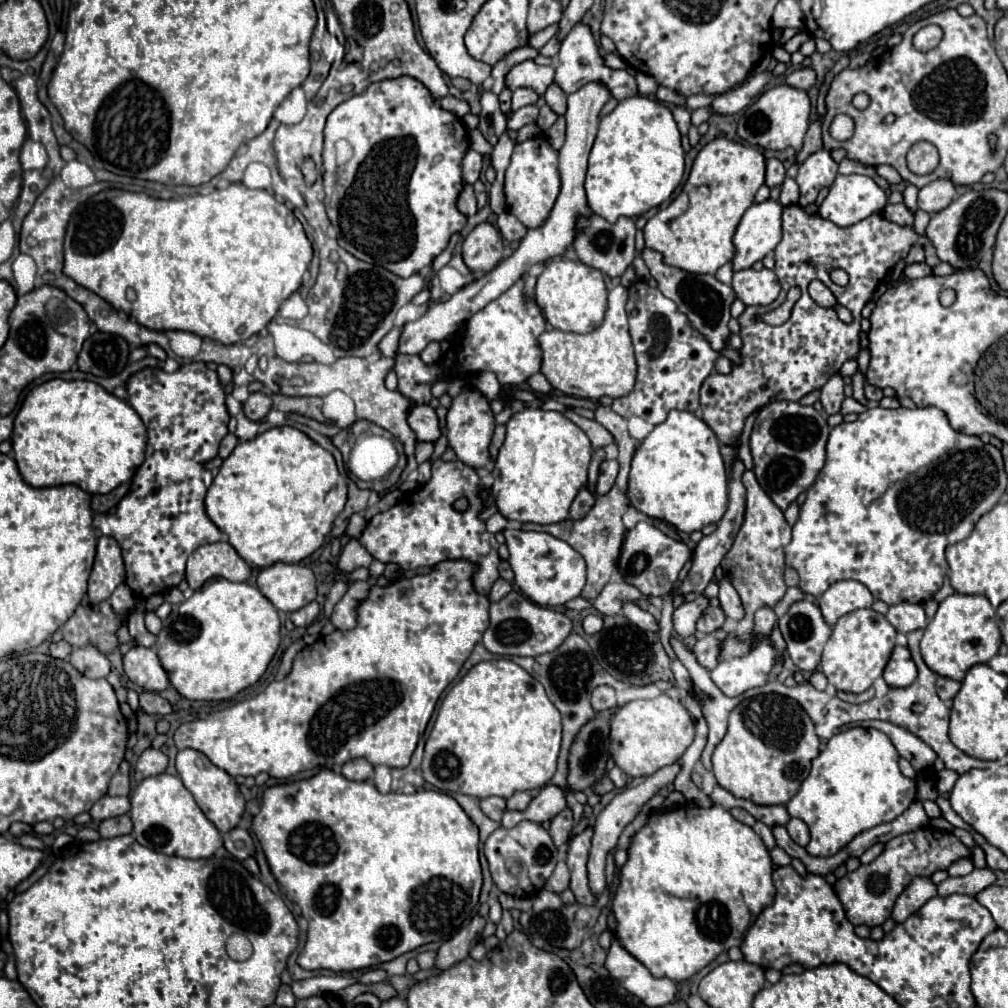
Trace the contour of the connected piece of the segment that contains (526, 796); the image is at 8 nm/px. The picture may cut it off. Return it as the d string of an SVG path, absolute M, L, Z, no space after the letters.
M515 792L507 800L507 810L523 810L523 808L527 808L529 802L531 802L531 794L529 792Z

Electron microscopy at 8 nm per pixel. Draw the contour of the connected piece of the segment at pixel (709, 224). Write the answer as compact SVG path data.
M715 138L713 142L705 144L697 154L691 174L681 190L681 194L665 208L659 210L645 226L645 246L663 254L665 264L683 268L685 272L695 274L715 274L723 264L731 262L735 256L733 234L743 212L753 204L759 186L765 182L765 156L753 148L743 146L739 142L731 142L727 138Z

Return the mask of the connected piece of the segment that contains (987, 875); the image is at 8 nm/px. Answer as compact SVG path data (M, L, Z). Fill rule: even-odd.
M975 868L967 876L959 876L959 878L949 876L947 880L943 880L937 886L937 892L939 892L939 896L949 896L949 894L975 896L991 884L995 884L995 872L991 868Z

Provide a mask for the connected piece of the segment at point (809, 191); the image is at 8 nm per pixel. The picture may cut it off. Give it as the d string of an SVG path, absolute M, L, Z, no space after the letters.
M821 148L801 164L799 174L797 174L797 184L801 188L801 198L799 204L807 206L813 204L819 190L825 186L831 186L837 176L837 162L831 158L829 148Z

